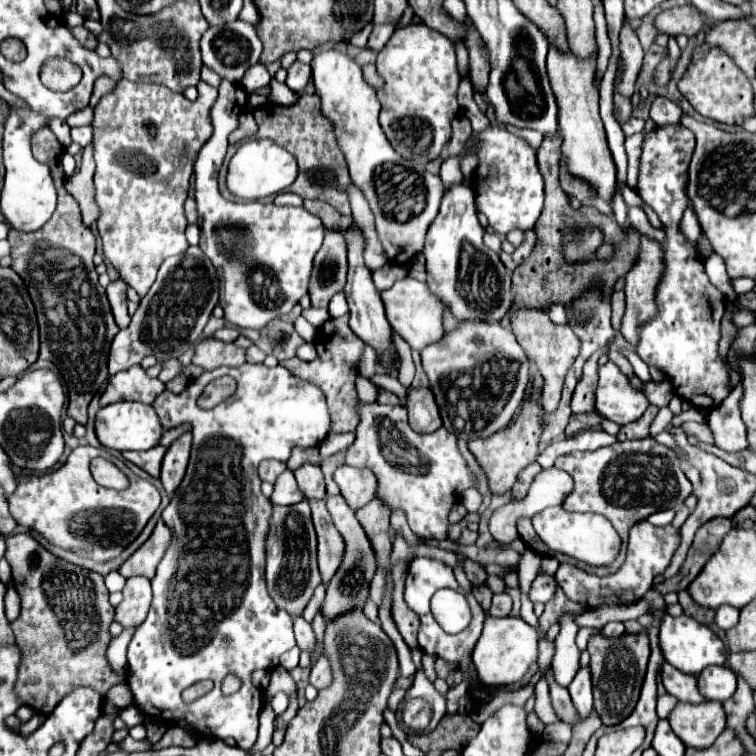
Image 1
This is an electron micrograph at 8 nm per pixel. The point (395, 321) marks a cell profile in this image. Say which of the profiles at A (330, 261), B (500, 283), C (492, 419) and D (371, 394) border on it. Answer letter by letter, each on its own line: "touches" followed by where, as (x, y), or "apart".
A: apart
B: touches (434, 295)
C: touches (432, 343)
D: apart

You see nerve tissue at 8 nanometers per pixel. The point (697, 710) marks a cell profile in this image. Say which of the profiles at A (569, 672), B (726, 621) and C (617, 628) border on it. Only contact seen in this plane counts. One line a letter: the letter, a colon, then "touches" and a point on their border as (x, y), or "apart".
A: apart
B: apart
C: apart

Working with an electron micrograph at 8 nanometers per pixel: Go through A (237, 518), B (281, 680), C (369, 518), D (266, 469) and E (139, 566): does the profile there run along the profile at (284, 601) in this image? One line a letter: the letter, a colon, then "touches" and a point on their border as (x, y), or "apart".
A: touches (265, 566)
B: apart
C: apart
D: apart
E: apart

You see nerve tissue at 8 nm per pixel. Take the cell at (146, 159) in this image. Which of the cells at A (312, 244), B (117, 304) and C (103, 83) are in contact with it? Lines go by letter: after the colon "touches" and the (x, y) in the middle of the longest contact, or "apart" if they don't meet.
A: touches (212, 130)
B: touches (124, 280)
C: touches (105, 93)

